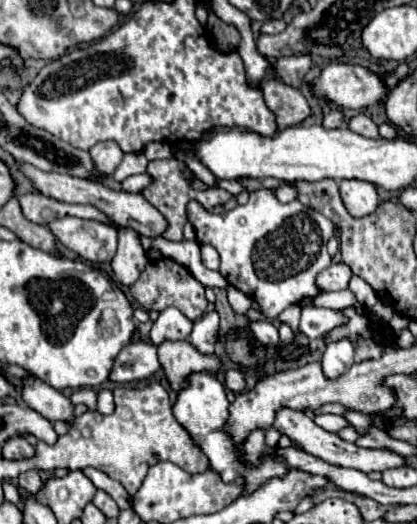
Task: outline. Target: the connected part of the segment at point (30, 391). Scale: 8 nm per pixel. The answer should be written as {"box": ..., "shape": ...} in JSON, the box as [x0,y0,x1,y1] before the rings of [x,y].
{"box":[23,376,75,424],"shape":[[[35,376],[23,380],[23,400],[29,408],[51,422],[61,420],[71,424],[71,420],[75,420],[75,406],[71,400]]]}

